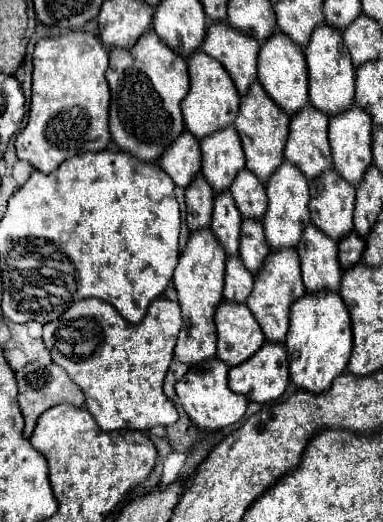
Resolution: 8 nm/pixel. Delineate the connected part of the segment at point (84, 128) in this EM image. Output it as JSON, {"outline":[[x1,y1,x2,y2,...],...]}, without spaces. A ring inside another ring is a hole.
{"outline":[[68,31,36,43,30,119,26,129,16,137,18,159,32,163,42,173,52,173,72,153,106,149,110,141,110,89,104,77,106,69,108,51,92,33]]}

